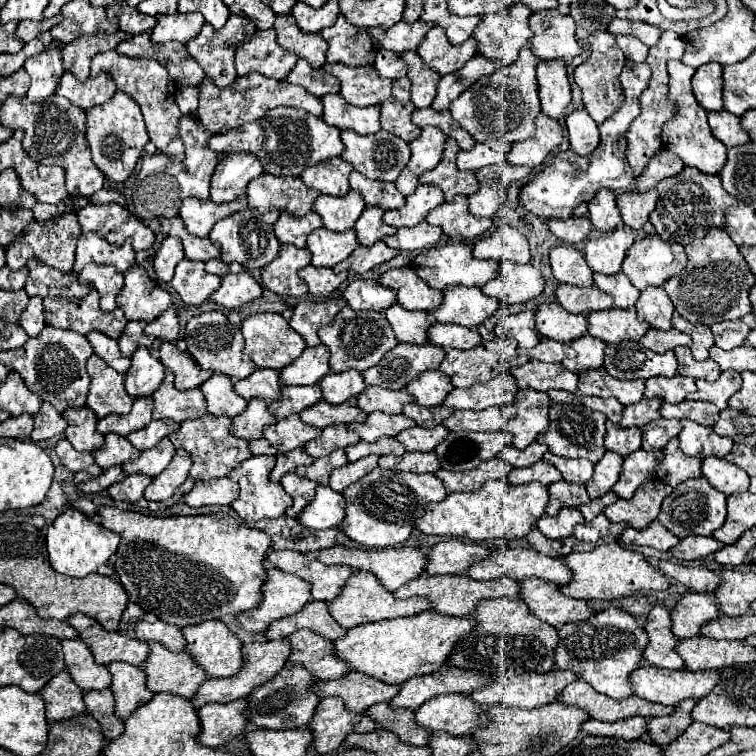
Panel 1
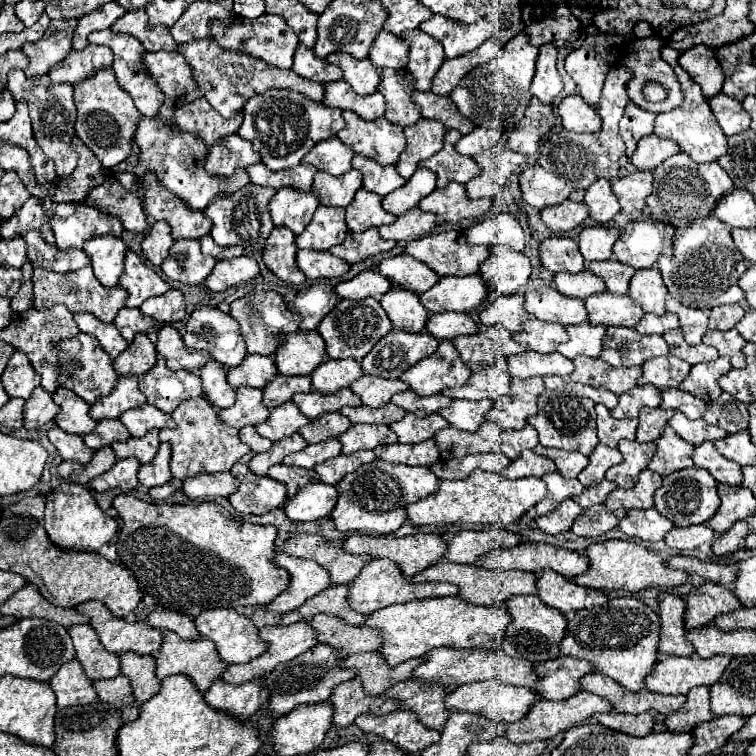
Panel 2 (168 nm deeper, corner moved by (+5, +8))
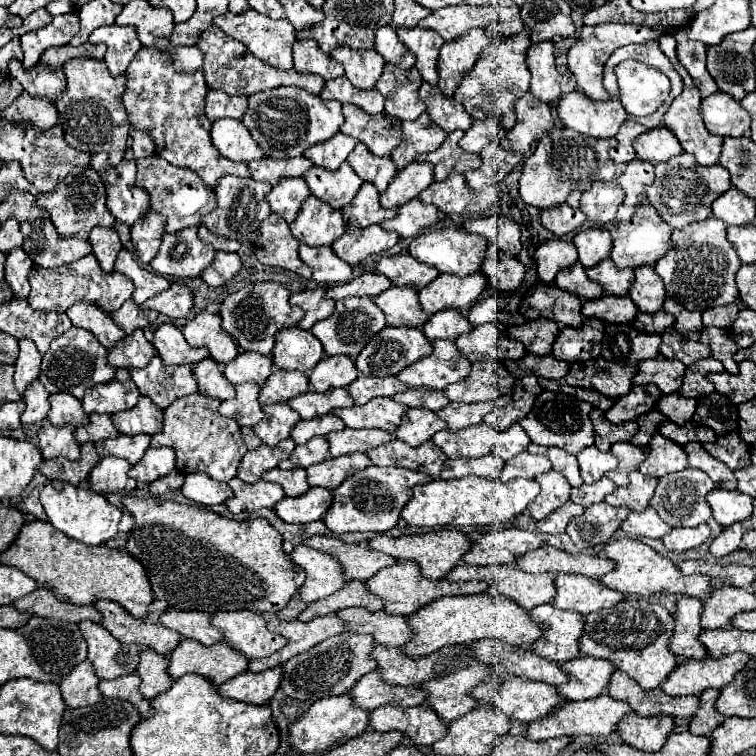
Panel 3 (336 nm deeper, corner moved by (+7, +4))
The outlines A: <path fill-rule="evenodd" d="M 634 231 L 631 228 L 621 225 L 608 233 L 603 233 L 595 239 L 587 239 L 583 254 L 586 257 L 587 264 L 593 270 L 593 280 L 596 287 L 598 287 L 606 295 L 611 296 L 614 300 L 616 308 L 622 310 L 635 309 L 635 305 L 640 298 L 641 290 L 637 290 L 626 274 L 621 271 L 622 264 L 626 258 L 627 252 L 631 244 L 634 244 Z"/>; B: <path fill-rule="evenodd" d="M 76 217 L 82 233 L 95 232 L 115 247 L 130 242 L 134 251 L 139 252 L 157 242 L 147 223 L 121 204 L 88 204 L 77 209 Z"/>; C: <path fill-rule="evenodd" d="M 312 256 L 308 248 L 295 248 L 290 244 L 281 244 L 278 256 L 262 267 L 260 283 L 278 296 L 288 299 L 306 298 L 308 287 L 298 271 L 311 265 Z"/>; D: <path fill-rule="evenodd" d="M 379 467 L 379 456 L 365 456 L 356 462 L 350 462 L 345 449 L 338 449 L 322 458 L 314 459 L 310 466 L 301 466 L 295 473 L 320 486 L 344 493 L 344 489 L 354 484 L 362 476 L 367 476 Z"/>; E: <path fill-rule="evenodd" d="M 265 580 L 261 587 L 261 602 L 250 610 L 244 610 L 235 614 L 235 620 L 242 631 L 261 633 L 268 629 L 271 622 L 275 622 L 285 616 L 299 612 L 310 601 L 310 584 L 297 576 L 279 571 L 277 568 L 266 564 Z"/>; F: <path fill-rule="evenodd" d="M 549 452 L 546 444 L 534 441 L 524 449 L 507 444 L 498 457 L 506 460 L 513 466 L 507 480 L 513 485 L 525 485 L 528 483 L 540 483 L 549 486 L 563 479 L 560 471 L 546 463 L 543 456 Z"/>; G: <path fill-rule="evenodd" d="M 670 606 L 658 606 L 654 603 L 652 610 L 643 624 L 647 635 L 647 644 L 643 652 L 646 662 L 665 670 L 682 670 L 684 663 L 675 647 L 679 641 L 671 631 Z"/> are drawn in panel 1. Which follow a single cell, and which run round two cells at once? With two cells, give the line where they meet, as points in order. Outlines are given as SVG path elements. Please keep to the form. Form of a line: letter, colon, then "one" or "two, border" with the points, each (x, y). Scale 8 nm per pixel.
A: two, border (621, 271), (612, 274), (593, 273)
B: one
C: one
D: two, border (349, 461), (329, 475), (328, 485)
E: one
F: two, border (542, 460), (540, 459), (536, 463), (523, 467), (513, 468)
G: one

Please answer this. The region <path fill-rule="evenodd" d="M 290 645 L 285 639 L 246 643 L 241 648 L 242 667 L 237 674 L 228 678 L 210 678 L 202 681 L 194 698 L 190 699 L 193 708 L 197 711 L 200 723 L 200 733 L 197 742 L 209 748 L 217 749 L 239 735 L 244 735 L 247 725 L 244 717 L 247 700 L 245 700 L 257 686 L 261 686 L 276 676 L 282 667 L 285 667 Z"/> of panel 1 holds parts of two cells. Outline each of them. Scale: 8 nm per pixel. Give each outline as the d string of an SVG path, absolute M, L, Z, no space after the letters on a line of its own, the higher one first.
M285 639L278 641L265 641L246 643L241 648L242 667L237 674L228 678L210 678L202 681L198 690L195 692L194 698L190 699L193 708L197 711L202 705L219 703L225 704L240 698L247 698L257 686L261 686L276 676L282 667L285 667L288 655L290 653L290 645Z
M245 698L225 704L202 705L202 708L197 710L200 723L197 742L202 746L217 749L239 735L244 735L244 727L247 725L244 717L246 706Z

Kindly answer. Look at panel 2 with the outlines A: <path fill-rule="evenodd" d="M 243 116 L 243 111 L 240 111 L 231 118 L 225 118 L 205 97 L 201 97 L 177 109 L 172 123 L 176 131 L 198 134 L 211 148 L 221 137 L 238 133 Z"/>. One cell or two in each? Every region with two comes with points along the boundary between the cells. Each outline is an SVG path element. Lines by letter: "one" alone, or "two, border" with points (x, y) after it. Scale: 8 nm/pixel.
A: one

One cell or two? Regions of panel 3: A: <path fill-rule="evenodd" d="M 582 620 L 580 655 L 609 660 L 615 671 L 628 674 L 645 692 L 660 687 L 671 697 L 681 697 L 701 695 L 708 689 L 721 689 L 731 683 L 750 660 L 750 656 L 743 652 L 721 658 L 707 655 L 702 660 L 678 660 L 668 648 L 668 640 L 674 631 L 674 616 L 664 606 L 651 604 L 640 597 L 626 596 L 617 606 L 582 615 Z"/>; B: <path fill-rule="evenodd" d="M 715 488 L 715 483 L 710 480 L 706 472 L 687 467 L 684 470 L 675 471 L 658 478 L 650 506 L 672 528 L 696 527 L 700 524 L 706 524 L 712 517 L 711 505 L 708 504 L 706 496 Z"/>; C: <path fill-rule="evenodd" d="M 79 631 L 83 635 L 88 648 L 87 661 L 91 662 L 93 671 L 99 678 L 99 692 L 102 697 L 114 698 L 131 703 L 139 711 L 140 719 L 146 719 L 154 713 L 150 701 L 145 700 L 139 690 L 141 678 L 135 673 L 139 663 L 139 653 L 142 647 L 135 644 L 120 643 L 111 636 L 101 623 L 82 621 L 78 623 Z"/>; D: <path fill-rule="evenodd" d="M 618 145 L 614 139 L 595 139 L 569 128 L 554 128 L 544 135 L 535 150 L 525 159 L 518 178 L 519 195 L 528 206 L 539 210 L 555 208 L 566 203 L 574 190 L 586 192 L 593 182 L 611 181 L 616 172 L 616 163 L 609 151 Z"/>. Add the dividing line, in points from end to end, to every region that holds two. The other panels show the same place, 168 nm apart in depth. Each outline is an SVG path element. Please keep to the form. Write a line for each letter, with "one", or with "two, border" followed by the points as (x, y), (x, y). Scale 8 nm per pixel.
A: two, border (679, 660), (669, 673), (660, 686)
B: one
C: two, border (134, 673), (127, 673), (113, 679), (101, 679), (99, 681)
D: one

